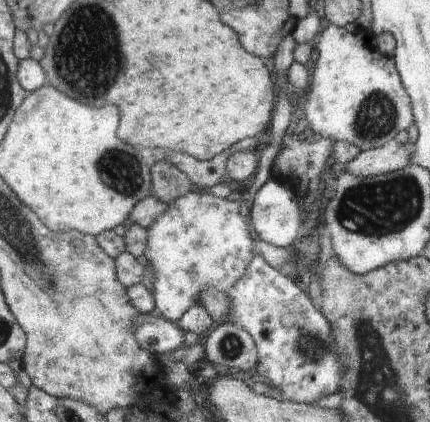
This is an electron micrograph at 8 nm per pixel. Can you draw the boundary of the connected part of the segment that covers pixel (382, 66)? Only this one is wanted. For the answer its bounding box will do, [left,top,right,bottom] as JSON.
[297,24,413,151]

